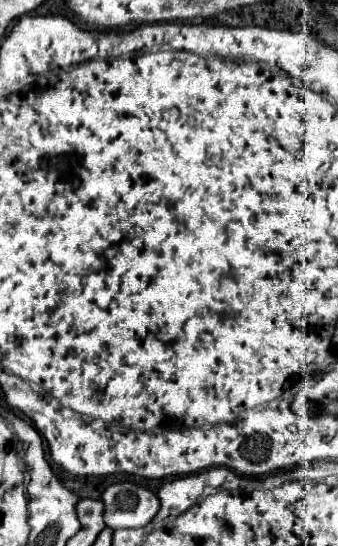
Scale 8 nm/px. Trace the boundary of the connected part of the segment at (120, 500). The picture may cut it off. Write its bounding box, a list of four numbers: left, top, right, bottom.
[104,482,160,530]

